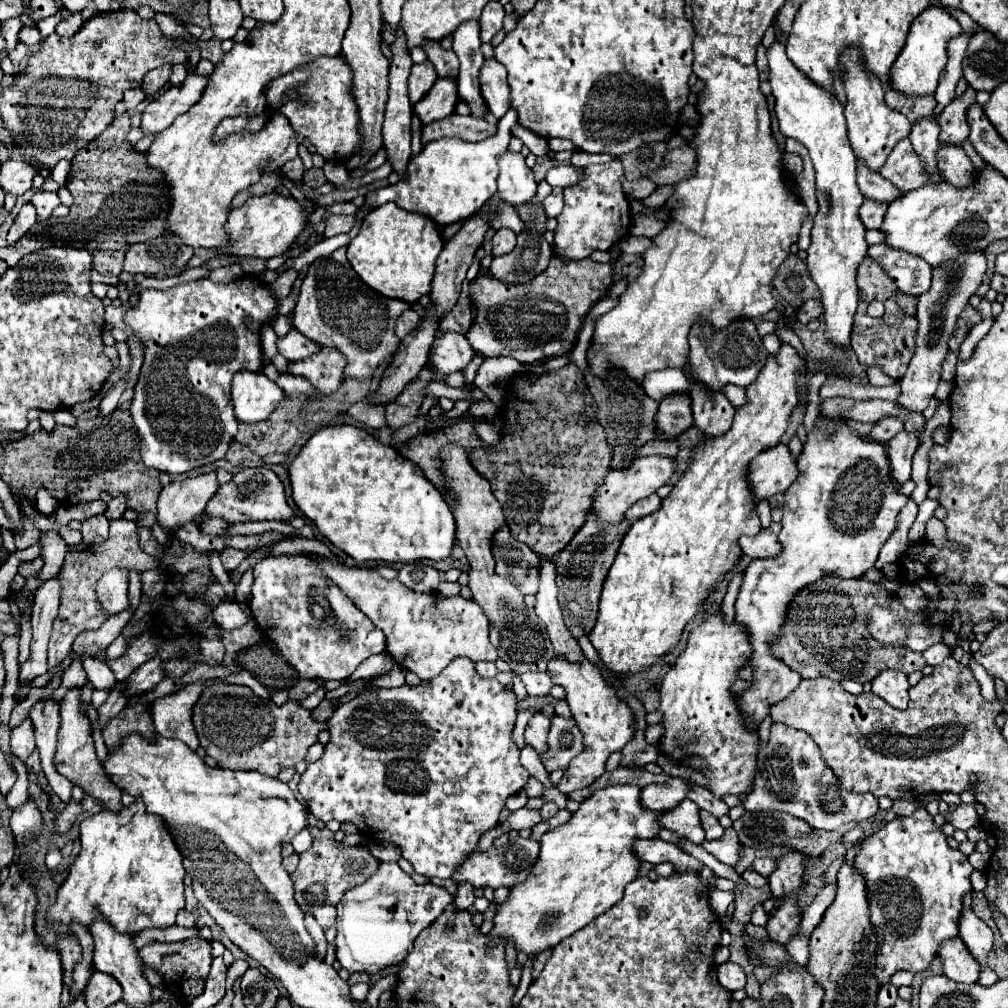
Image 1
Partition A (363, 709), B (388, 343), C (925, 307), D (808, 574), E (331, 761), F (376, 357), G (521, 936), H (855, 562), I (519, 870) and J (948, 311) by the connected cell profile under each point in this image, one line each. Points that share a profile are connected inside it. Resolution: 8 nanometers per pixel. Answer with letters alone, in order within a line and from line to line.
A E
B F
C J
D H
G
I

